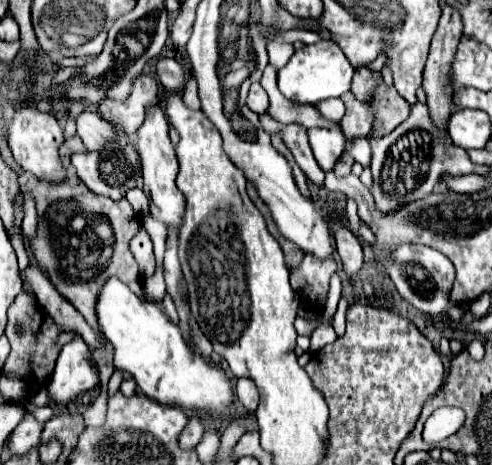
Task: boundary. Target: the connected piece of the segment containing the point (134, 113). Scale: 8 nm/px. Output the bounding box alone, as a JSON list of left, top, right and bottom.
[99,74,160,138]

